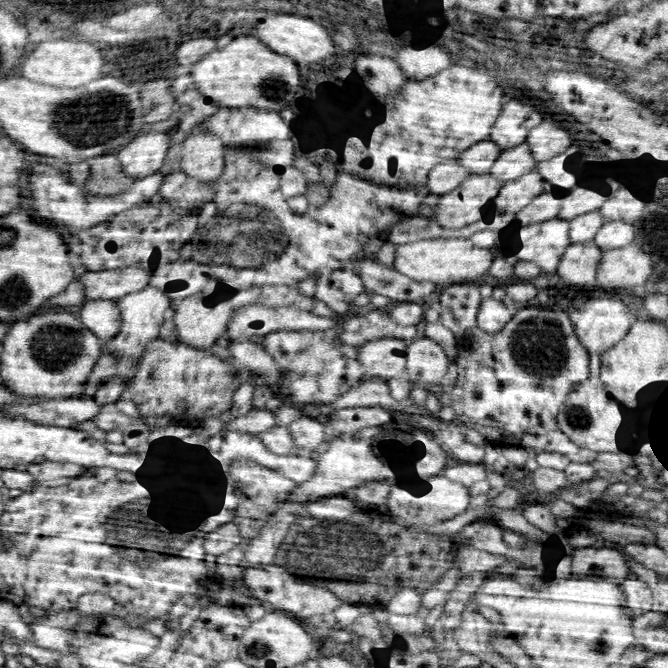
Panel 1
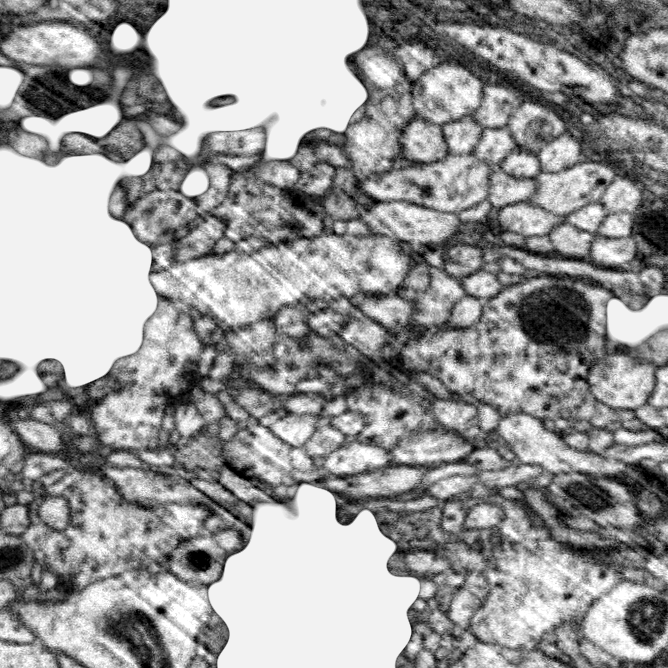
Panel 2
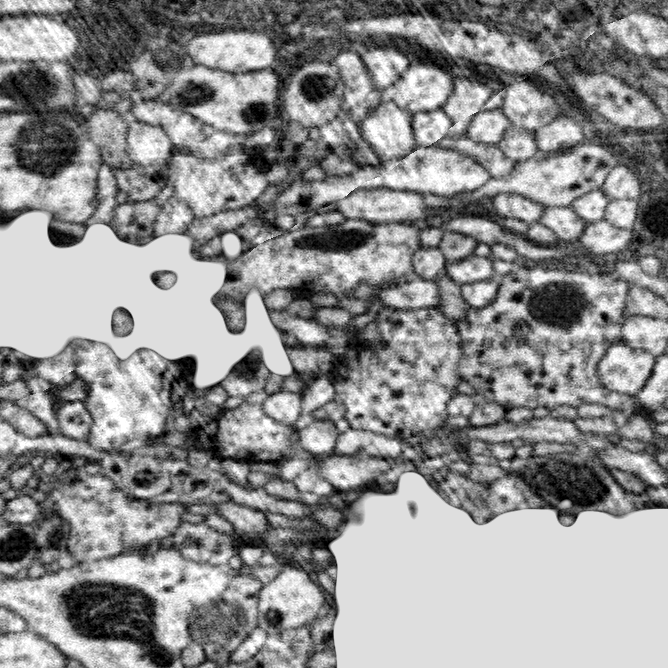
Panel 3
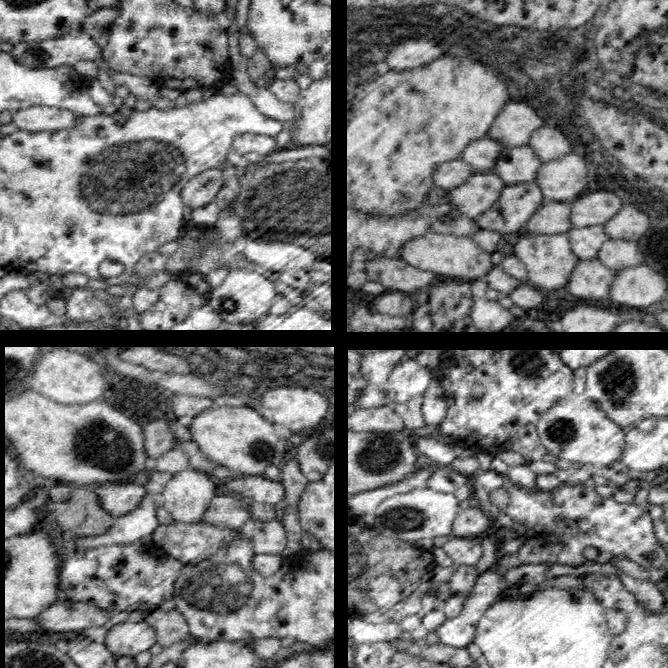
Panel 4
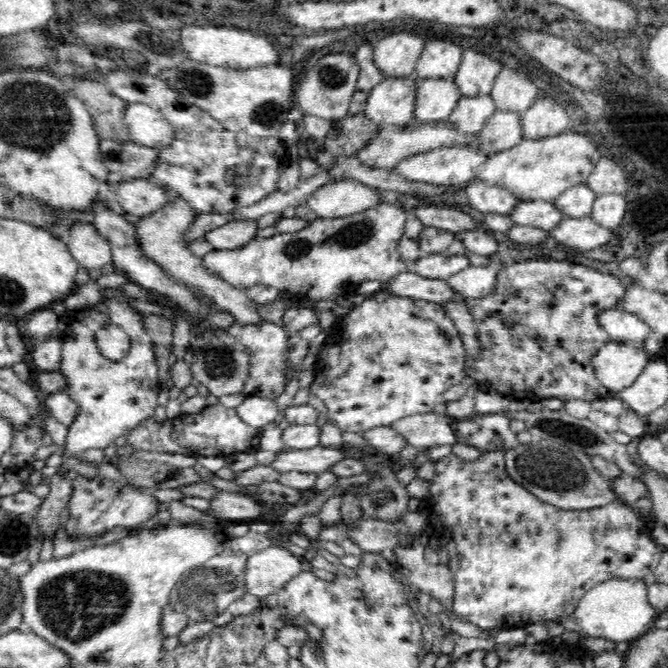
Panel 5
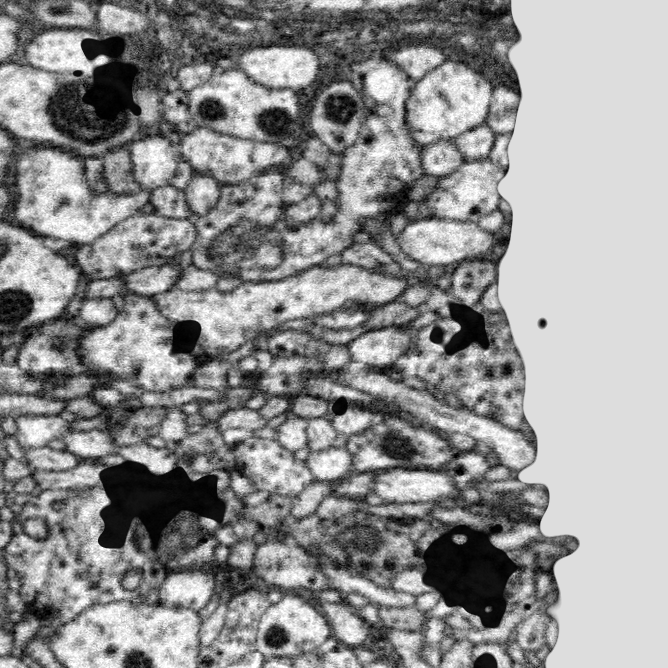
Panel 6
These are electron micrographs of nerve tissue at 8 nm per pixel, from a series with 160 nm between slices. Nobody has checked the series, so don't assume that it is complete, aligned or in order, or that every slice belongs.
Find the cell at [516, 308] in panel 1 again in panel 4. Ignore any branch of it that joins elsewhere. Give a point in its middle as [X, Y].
[488, 316]

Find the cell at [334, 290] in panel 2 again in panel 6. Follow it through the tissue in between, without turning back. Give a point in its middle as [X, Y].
[221, 321]

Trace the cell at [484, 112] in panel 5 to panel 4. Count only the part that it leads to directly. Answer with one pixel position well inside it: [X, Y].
[521, 166]

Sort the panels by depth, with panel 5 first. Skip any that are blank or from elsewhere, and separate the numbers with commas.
5, 3, 2, 6, 1, 4

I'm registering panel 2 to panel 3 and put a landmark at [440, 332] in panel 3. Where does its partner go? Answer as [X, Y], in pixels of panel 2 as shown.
[439, 334]

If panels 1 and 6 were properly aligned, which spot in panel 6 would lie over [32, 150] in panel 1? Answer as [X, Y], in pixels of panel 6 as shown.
[44, 155]

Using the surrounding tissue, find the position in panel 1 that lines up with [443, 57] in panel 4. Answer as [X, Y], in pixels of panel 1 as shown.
[460, 71]

